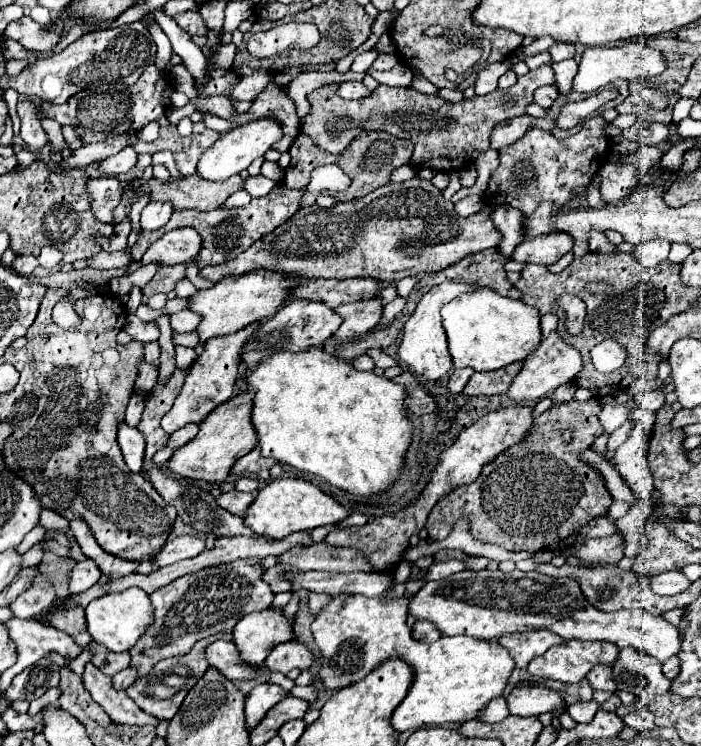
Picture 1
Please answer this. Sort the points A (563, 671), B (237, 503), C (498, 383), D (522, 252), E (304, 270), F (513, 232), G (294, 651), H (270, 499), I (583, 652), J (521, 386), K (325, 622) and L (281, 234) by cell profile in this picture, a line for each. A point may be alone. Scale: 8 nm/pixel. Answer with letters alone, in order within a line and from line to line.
A I
B
C
D
E L
F
G
H
J
K

